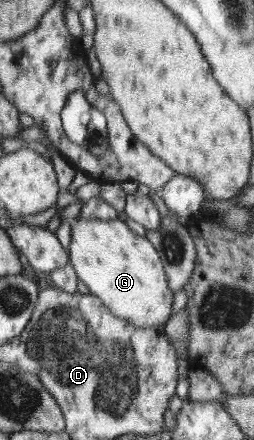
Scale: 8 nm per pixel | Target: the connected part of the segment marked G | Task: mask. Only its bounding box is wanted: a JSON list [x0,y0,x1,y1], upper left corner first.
[69,217,174,329]

